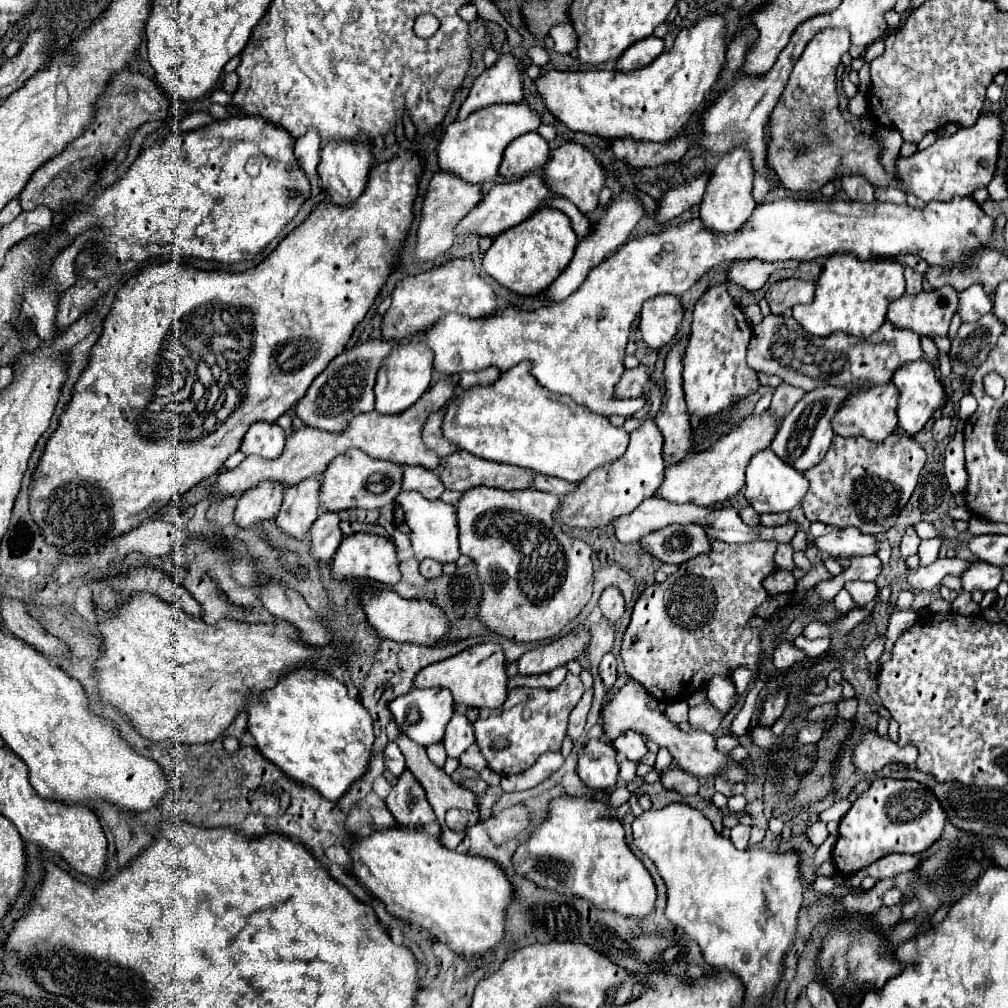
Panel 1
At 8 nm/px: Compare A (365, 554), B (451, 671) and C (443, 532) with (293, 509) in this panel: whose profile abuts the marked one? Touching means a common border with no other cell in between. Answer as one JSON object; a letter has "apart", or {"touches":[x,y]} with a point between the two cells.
{"A":"apart","B":"apart","C":"apart"}

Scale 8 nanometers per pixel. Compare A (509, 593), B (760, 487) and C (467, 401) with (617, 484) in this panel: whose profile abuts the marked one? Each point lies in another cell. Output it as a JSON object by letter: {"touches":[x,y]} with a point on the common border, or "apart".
{"A":{"touches":[554,513]},"B":"apart","C":{"touches":[611,462]}}

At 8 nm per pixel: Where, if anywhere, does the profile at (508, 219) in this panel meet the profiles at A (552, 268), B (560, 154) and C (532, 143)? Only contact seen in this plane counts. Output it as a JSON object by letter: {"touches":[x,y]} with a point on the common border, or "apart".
{"A":{"touches":[519,222]},"B":{"touches":[545,184]},"C":{"touches":[523,175]}}

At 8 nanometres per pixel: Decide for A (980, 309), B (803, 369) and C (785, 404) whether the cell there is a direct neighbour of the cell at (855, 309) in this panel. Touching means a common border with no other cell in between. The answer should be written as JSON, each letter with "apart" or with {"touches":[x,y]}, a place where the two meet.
{"A":"apart","B":{"touches":[836,331]},"C":"apart"}

